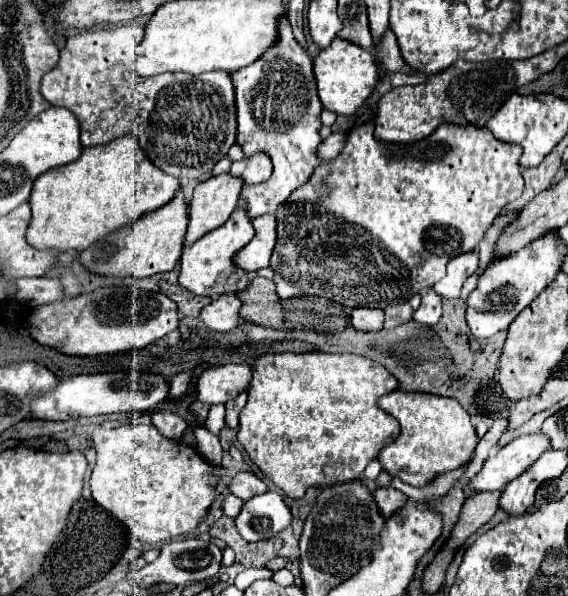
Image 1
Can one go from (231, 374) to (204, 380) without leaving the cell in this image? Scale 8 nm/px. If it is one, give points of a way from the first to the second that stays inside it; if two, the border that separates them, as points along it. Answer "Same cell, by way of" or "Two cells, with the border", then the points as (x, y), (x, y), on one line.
Same cell, by way of (218, 373)

